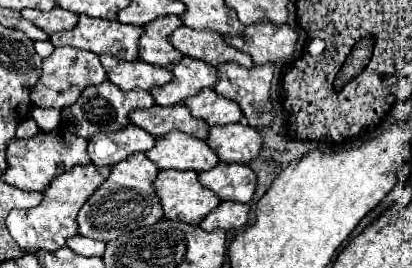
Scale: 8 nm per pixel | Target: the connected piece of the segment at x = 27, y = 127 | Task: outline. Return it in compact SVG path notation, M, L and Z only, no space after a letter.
M26 119L24 123L20 123L18 125L18 131L16 131L16 135L22 139L28 139L28 137L32 137L32 135L36 135L40 129L38 129L38 125L36 125L36 121L34 119Z

